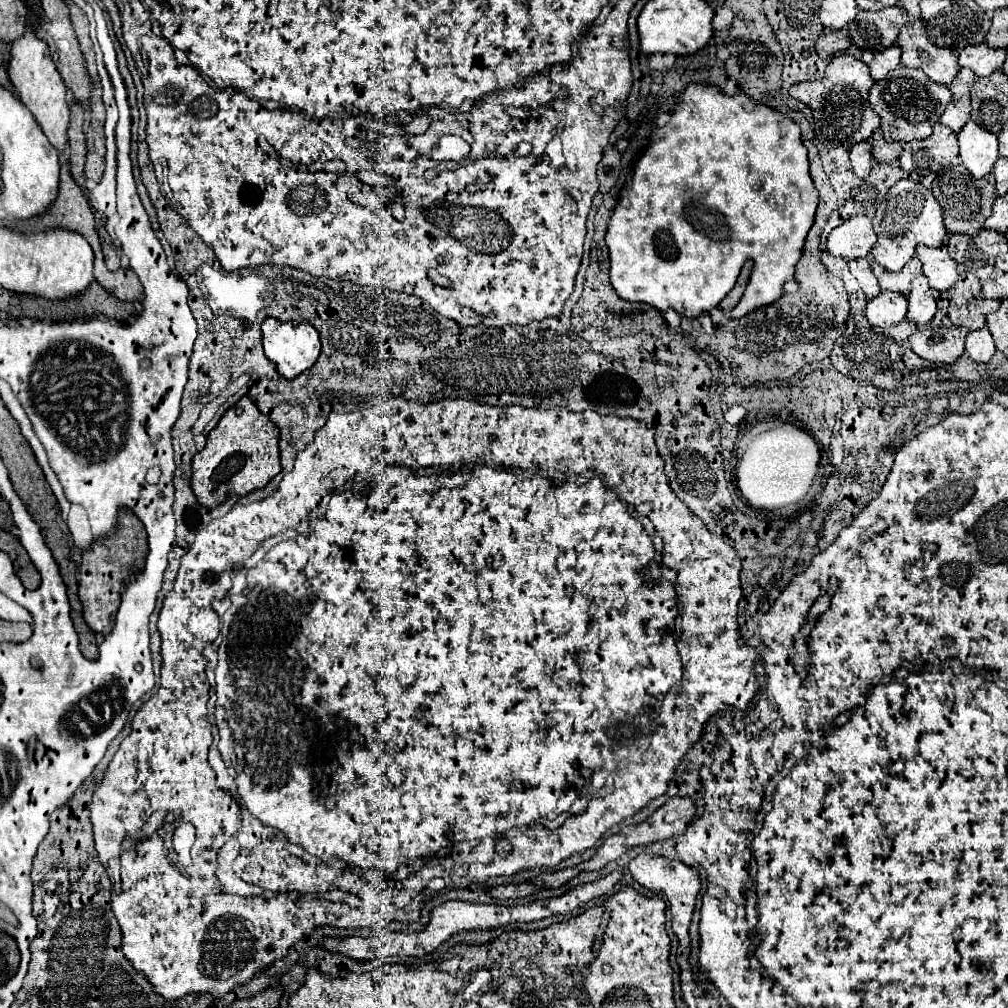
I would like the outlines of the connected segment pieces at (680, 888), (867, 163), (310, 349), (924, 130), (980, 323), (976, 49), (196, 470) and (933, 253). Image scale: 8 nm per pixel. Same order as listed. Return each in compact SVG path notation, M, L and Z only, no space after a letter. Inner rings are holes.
M639 853L635 859L631 859L627 869L631 871L631 875L635 877L635 881L639 885L643 885L645 889L651 889L651 891L661 891L667 897L667 901L671 905L671 917L673 917L671 927L673 927L675 935L679 937L679 947L683 947L683 955L685 955L685 951L689 953L689 947L691 947L689 923L691 923L691 917L693 917L697 893L701 889L697 869L687 867L681 861L671 861L671 859L665 859L661 855L653 855L653 853Z
M861 141L857 145L851 147L849 151L851 155L851 165L853 165L853 171L859 179L867 177L871 173L871 165L873 165L873 155L871 155L871 143L869 141Z
M265 319L261 325L263 331L263 349L265 355L277 365L277 371L285 377L285 379L293 379L299 373L303 373L305 369L309 369L319 353L321 353L321 341L319 341L319 333L311 323L293 323L293 321L279 321L279 319Z
M899 65L883 81L873 83L869 91L869 103L881 117L881 131L885 139L907 143L913 139L927 139L931 135L933 125L951 103L951 91L947 89L947 85L931 81L923 71Z
M973 299L965 307L951 307L949 309L949 319L953 321L953 325L963 325L967 329L981 329L981 327L985 327L987 313L997 311L999 305L1001 305L999 301Z
M977 43L959 53L959 65L971 69L977 77L989 77L1005 63L1005 51L995 51L987 43Z
M245 395L225 411L217 427L207 435L205 449L193 457L191 487L203 507L217 507L229 495L247 495L265 487L279 471L279 429Z
M947 245L929 249L929 247L917 247L917 257L923 263L923 273L929 279L931 287L937 287L937 291L949 291L957 281L957 263L949 257Z

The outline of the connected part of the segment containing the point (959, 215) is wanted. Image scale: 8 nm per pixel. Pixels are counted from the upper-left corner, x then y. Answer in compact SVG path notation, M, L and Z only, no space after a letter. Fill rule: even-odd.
M971 173L965 175L955 175L955 177L937 177L931 185L931 191L935 195L935 199L939 201L939 205L943 207L943 219L945 219L945 227L947 233L963 233L973 237L975 233L979 233L983 229L983 221L991 215L991 205L995 201L995 179L993 175L985 175L981 179L975 179ZM971 207L973 207L973 215L975 215L975 231L973 231L973 215L971 215ZM973 233L973 235L971 235Z

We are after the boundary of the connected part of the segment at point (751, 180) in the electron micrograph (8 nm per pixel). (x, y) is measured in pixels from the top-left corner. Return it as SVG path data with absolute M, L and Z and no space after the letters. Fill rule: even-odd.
M691 83L681 93L681 97L677 101L677 109L673 111L669 123L663 127L657 127L651 135L650 142L651 145L647 147L647 151L635 163L635 171L633 171L629 183L625 183L625 187L619 193L619 199L617 199L615 209L613 209L613 215L611 215L611 221L609 221L609 227L607 227L607 235L605 235L605 241L607 241L607 247L609 247L609 263L611 263L611 285L613 285L615 293L625 301L647 303L647 305L651 305L659 311L675 309L679 315L689 317L689 319L695 319L703 313L709 313L715 325L719 325L723 321L723 317L725 319L739 319L739 317L743 317L751 311L763 309L763 307L779 301L781 295L783 295L785 281L793 279L793 275L795 275L795 265L801 257L805 237L807 237L807 233L809 233L809 229L815 221L815 209L817 209L817 203L819 203L817 189L815 189L815 185L811 181L811 175L809 175L807 149L801 143L799 125L793 119L785 117L783 113L773 111L771 107L765 107L765 105L759 105L759 103L747 99L747 95L743 95L743 93L737 93L733 97L729 97L729 95L721 93L717 87ZM747 259L755 261L755 265L753 265L753 285L747 285L745 295L741 297L739 305L733 311L723 313L723 311L719 311L719 303L733 289L733 285L737 281L737 275L739 275L739 271L741 271L741 267Z

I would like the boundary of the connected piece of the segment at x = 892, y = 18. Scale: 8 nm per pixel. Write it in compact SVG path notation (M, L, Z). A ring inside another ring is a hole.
M887 7L881 11L861 11L851 23L849 31L853 43L859 49L871 49L873 53L885 51L897 41L897 35L903 25L909 23L909 15L903 7Z

